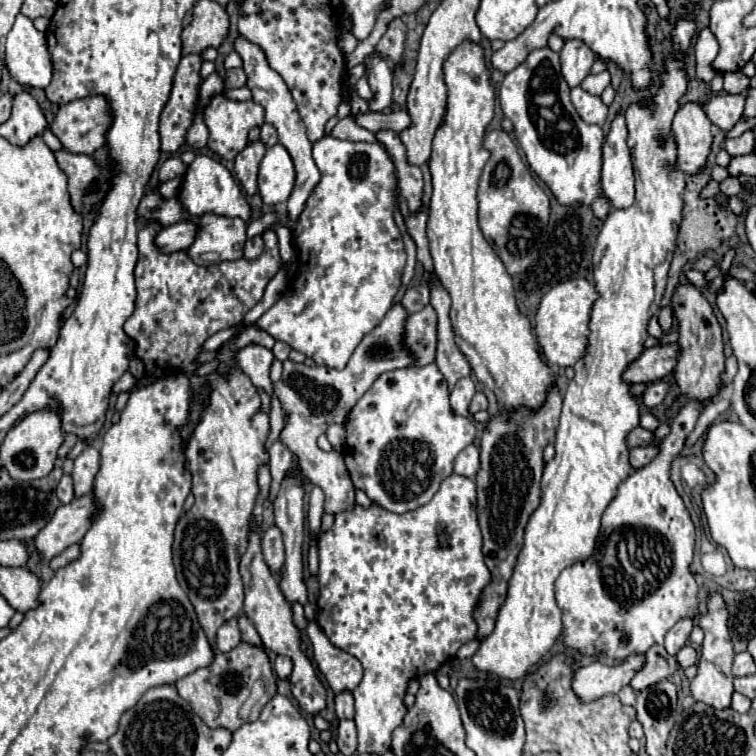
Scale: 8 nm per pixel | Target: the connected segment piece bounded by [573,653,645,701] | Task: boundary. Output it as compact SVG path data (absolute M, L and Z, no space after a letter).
M629 655L617 665L603 665L591 663L579 667L573 679L573 691L579 695L581 701L593 701L601 695L617 693L623 685L629 685L633 675L645 667L645 655Z

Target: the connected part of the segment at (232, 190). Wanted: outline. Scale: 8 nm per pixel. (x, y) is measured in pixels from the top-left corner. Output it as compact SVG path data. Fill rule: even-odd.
M197 155L195 161L187 167L187 173L185 173L181 189L179 189L179 201L181 201L183 209L193 217L201 217L207 213L225 215L225 217L241 217L243 221L249 221L249 217L251 217L251 205L247 203L245 195L241 193L237 181L229 173L229 169L207 155Z

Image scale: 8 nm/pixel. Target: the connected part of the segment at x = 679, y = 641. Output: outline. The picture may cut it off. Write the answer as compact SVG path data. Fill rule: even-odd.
M679 619L675 623L675 627L665 635L665 649L667 649L667 653L675 655L689 641L691 629L693 629L693 619Z

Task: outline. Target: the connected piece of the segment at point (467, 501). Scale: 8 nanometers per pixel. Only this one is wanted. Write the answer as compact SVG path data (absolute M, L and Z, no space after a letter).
M457 473L449 475L439 487L439 491L433 495L433 499L427 505L421 505L409 513L397 515L391 511L385 511L381 505L373 503L371 507L355 505L351 511L341 511L335 515L335 523L329 531L321 533L317 539L319 545L319 575L317 581L321 585L321 595L317 599L317 625L323 629L323 633L329 637L329 641L357 657L365 669L363 679L359 687L353 691L355 695L355 723L357 723L357 735L359 735L359 753L387 753L391 749L391 733L395 727L403 723L403 717L407 713L407 707L403 705L403 695L407 691L407 683L415 677L427 675L443 667L459 647L471 639L477 637L477 621L473 619L473 611L477 609L477 603L481 601L481 591L489 585L489 569L485 567L485 557L481 553L481 531L477 523L477 497L475 497L475 481L469 477L461 477Z

